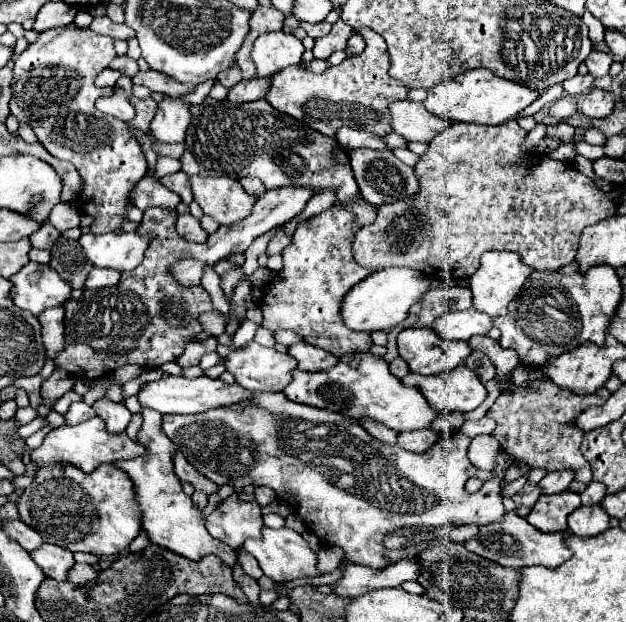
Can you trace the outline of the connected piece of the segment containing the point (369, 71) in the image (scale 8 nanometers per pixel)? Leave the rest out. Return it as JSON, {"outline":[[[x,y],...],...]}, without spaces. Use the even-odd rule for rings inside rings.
{"outline":[[[356,29],[362,33],[366,47],[360,55],[342,61],[324,73],[312,73],[302,65],[292,65],[270,79],[268,93],[264,99],[278,111],[304,121],[316,131],[334,137],[336,129],[342,125],[352,125],[356,129],[366,129],[376,135],[386,135],[392,131],[388,119],[388,103],[406,99],[408,89],[396,83],[388,75],[390,57],[384,39],[372,29]]]}

